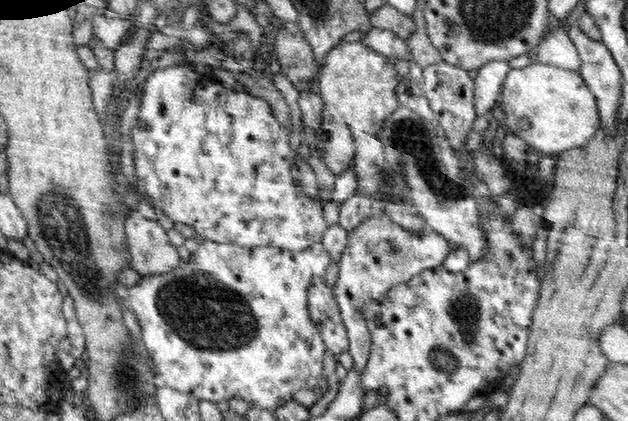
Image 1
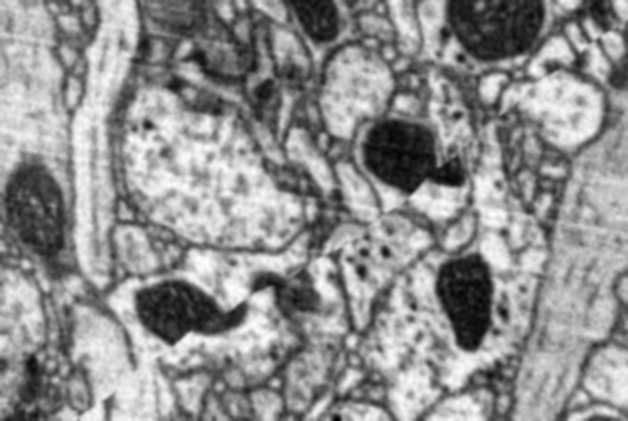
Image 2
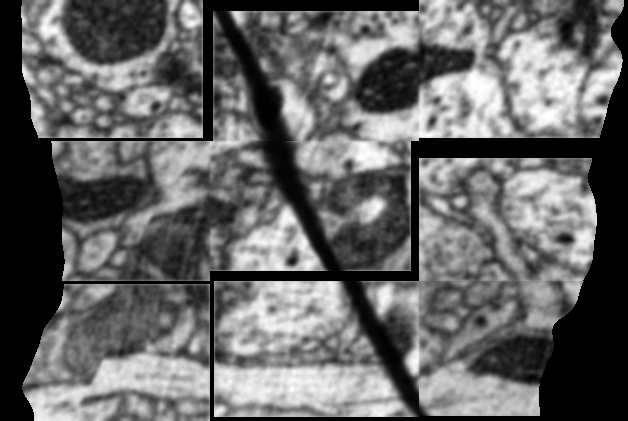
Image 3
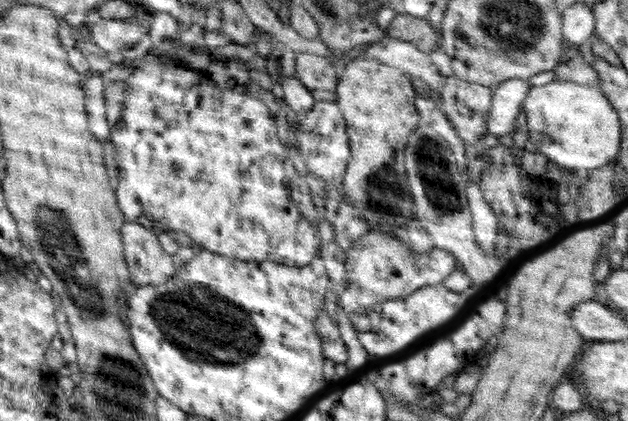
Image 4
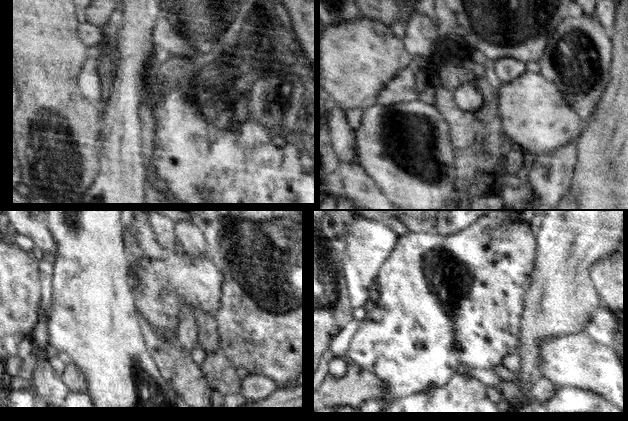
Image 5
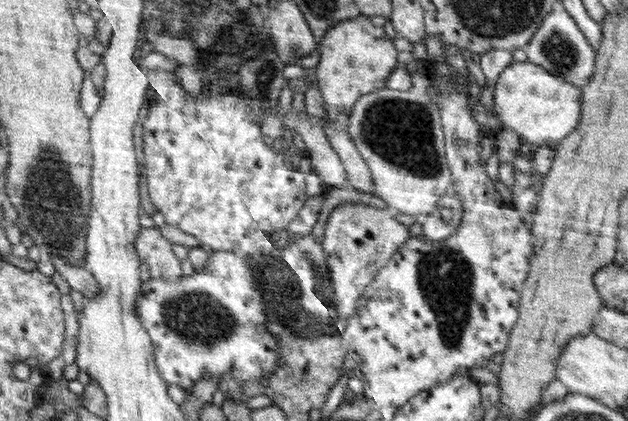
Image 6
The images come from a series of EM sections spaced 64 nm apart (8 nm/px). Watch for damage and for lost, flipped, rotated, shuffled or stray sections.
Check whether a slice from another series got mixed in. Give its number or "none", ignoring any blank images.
none

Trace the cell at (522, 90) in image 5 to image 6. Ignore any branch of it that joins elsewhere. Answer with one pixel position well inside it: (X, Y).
(541, 109)

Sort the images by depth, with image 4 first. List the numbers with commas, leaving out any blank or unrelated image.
4, 1, 2, 6, 3, 5

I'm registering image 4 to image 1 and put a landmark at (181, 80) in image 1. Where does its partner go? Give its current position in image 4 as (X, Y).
(174, 84)

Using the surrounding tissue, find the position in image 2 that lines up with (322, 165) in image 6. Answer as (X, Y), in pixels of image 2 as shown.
(321, 185)

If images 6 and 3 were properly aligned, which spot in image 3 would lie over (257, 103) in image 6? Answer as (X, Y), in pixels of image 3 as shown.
(232, 221)

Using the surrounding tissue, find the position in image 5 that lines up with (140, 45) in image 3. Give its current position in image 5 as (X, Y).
(478, 25)

